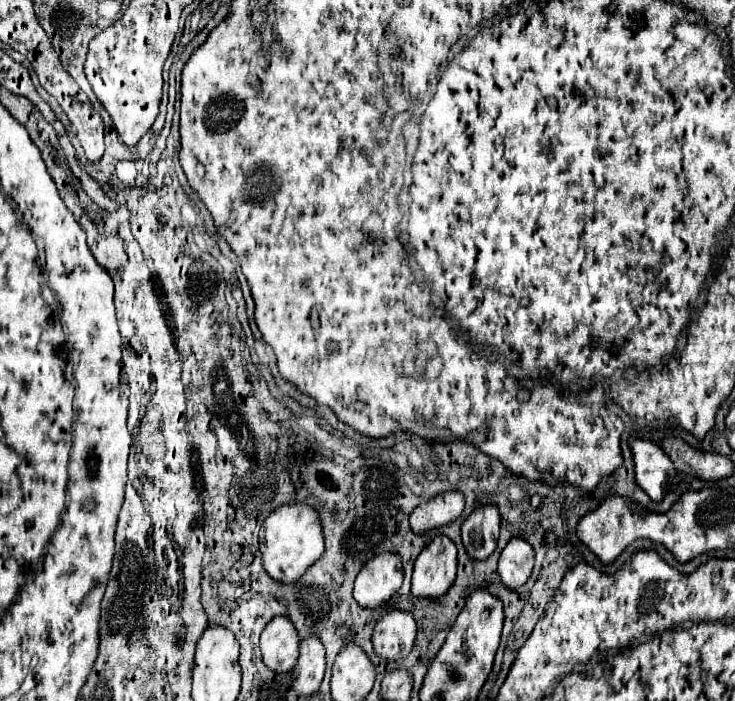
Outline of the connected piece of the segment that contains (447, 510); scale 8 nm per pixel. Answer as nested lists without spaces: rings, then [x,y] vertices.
[[[459,490],[441,492],[433,496],[429,502],[413,508],[409,516],[409,524],[415,532],[427,532],[431,528],[445,526],[455,518],[459,518],[459,514],[463,512],[463,504],[465,504],[463,492]]]

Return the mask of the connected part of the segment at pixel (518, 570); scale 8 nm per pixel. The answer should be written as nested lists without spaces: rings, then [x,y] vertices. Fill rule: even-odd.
[[[513,536],[499,556],[499,576],[511,590],[519,590],[527,584],[533,562],[535,554],[531,544],[521,536]]]

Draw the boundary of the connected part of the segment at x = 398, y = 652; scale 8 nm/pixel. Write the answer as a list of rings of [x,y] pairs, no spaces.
[[[389,610],[373,628],[373,648],[385,660],[399,660],[407,656],[415,642],[417,624],[413,614],[405,610]]]

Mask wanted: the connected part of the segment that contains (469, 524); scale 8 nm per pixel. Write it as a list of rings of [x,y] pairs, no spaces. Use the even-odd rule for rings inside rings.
[[[495,504],[475,508],[461,526],[463,544],[473,560],[487,560],[499,538],[499,508]]]

